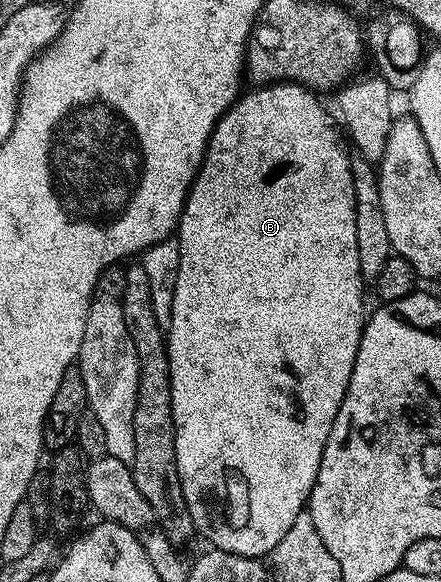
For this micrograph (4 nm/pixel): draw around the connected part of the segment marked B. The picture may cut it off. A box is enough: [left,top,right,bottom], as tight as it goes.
[167,81,367,559]

